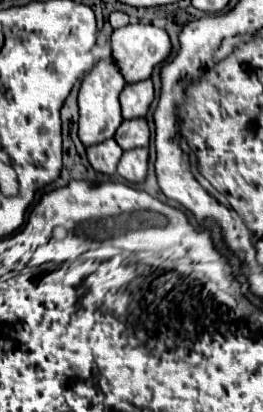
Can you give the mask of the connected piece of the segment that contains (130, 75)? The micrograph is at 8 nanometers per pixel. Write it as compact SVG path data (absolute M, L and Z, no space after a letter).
M134 23L134 25L126 25L122 29L116 29L112 33L112 59L118 65L118 71L122 73L126 83L138 83L150 77L152 69L162 63L168 53L172 51L172 43L170 37L164 29L156 29L152 25L142 25L142 23Z

